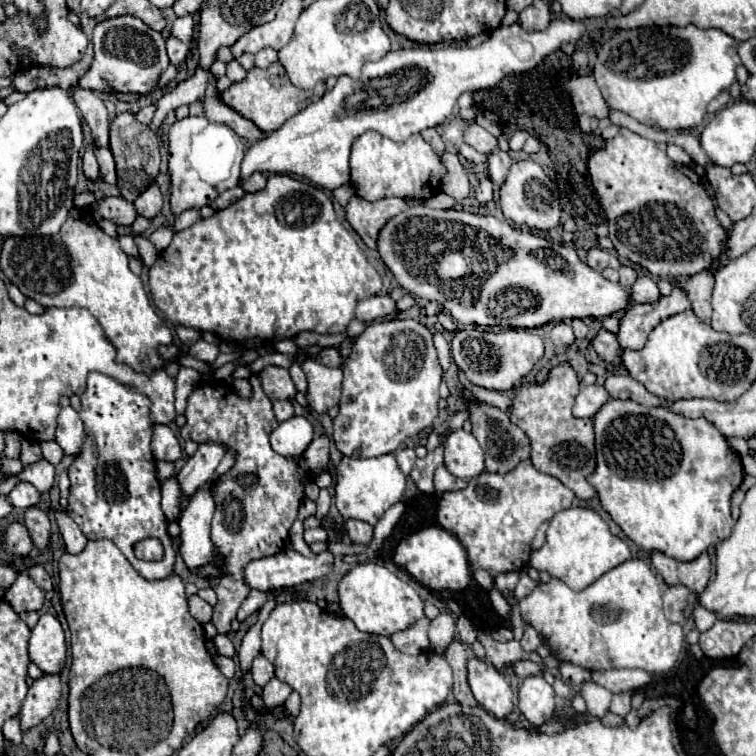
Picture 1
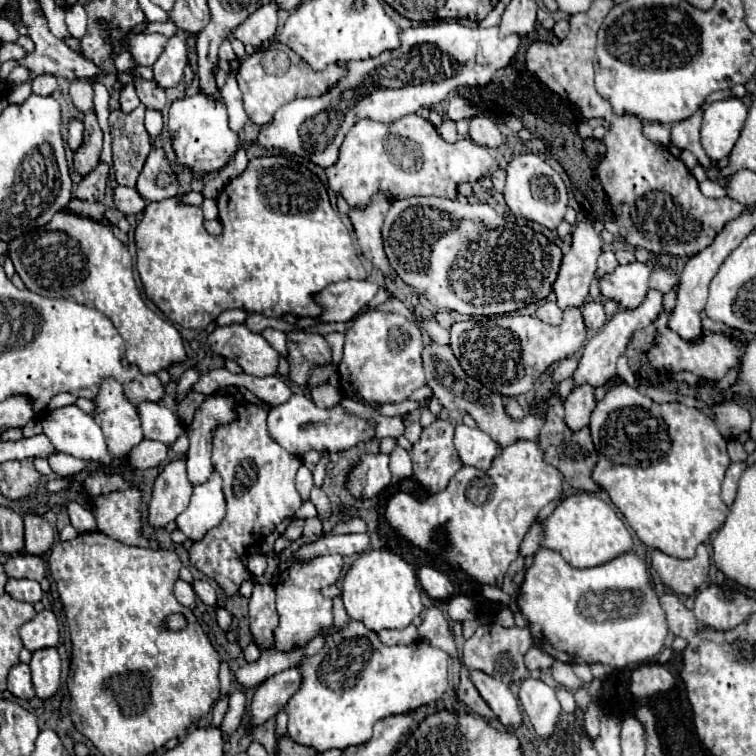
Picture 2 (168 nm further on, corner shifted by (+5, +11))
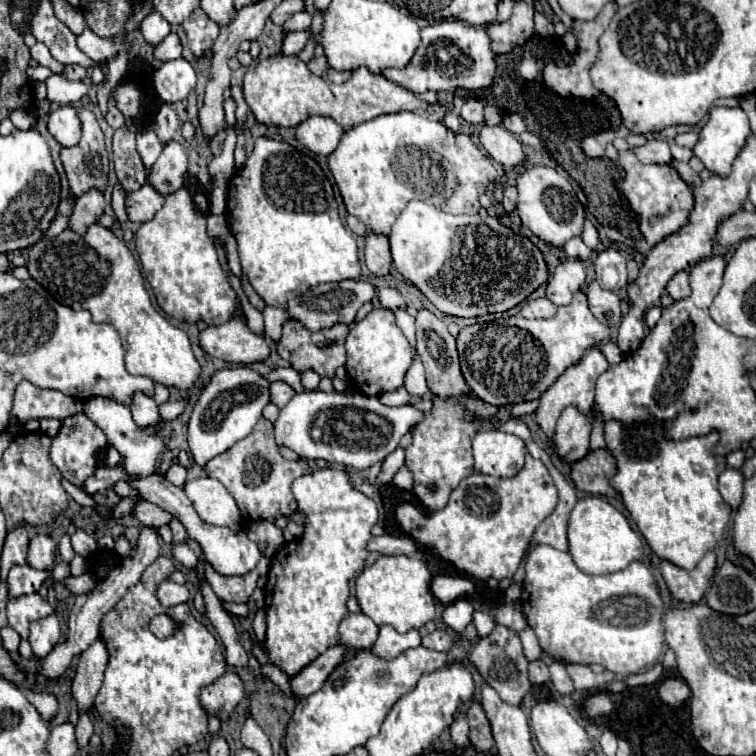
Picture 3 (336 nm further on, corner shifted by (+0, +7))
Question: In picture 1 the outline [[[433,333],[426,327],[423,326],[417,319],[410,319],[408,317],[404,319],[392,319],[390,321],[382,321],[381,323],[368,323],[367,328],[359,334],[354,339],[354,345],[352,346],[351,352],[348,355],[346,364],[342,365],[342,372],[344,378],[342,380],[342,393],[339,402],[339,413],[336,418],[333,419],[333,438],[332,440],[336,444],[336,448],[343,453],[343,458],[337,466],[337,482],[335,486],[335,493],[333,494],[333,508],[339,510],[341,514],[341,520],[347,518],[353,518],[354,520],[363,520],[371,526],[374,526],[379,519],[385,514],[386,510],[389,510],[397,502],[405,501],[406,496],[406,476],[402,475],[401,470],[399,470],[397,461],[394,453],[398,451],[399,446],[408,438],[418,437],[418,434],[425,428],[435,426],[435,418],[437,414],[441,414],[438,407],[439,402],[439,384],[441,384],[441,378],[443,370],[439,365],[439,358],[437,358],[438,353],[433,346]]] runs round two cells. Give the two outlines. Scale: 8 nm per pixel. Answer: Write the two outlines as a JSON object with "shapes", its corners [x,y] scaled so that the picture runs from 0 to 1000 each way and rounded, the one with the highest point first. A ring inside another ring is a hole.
{"shapes":[[[[540,419],[534,422],[519,422],[516,425],[505,425],[504,427],[487,427],[485,434],[468,448],[468,456],[464,466],[460,470],[458,481],[452,483],[452,492],[455,500],[452,503],[452,520],[448,532],[448,546],[444,553],[440,554],[440,579],[439,582],[444,587],[444,593],[454,599],[454,602],[462,606],[495,606],[496,603],[508,603],[508,601],[519,601],[526,597],[528,590],[540,579],[553,578],[553,574],[562,566],[575,563],[575,553],[578,548],[583,548],[579,538],[581,532],[581,508],[583,508],[583,500],[586,489],[581,483],[579,467],[573,458],[573,440],[560,431],[552,422],[542,422]]],[[[521,599],[495,606],[462,606],[455,602],[447,615],[439,664],[442,675],[446,669],[451,688],[467,685],[495,696],[511,675],[537,661],[537,630],[528,622]]]]}

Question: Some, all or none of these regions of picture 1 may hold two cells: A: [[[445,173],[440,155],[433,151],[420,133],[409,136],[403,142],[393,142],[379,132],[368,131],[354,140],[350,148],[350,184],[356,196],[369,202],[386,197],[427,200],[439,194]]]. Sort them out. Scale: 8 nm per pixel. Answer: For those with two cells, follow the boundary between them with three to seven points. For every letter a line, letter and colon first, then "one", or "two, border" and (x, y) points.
A: one

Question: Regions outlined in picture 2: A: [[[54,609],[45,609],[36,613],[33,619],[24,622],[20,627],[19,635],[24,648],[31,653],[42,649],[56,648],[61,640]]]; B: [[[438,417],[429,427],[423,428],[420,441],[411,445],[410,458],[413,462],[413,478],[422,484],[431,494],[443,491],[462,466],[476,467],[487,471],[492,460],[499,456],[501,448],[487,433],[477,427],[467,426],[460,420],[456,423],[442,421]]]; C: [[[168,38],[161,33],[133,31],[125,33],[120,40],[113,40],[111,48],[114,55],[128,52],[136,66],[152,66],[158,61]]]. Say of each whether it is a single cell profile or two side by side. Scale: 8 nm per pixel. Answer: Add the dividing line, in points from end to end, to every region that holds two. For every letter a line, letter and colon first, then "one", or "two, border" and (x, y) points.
A: one
B: two, border (455, 423), (452, 441), (459, 460), (463, 465)
C: one

